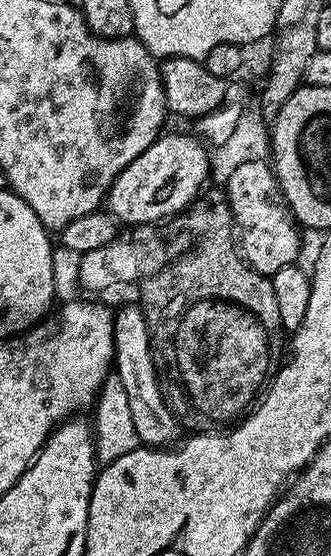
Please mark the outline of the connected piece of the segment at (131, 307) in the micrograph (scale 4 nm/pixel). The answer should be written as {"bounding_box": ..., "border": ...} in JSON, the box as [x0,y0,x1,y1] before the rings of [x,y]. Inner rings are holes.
{"bounding_box":[114,303,181,448],"border":[[[138,303],[127,304],[120,312],[114,313],[115,318],[115,359],[117,379],[129,397],[129,411],[133,417],[133,426],[137,430],[140,445],[152,448],[171,446],[180,439],[181,425],[175,415],[163,401],[159,389],[159,379],[155,373],[155,363],[151,353],[149,327],[146,316]],[[119,368],[119,372],[118,372]]]}

